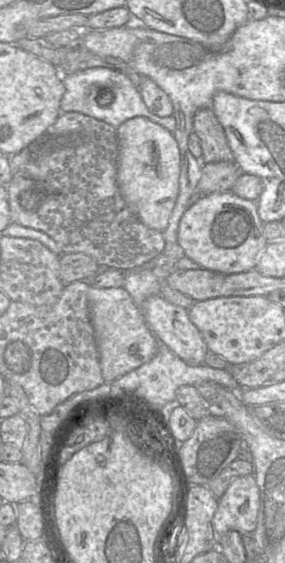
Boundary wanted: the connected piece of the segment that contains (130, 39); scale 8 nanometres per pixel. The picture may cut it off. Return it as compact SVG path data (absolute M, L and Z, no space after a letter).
M132 26L107 29L85 30L79 41L79 47L94 54L111 56L130 62L138 43Z

